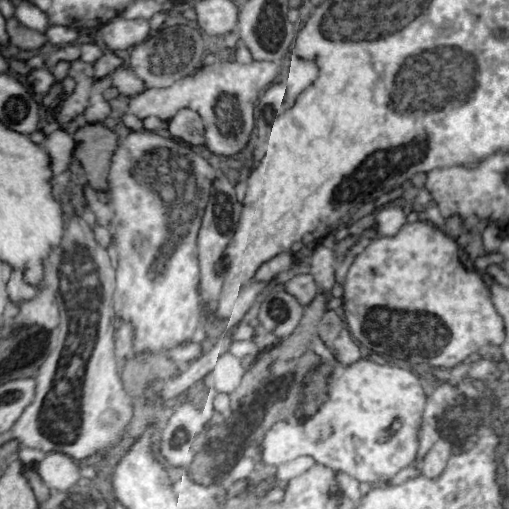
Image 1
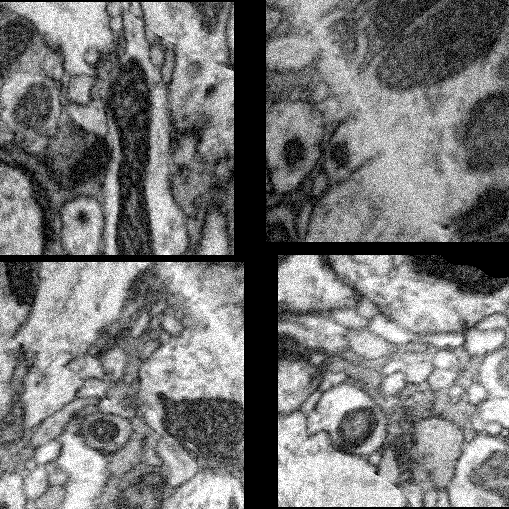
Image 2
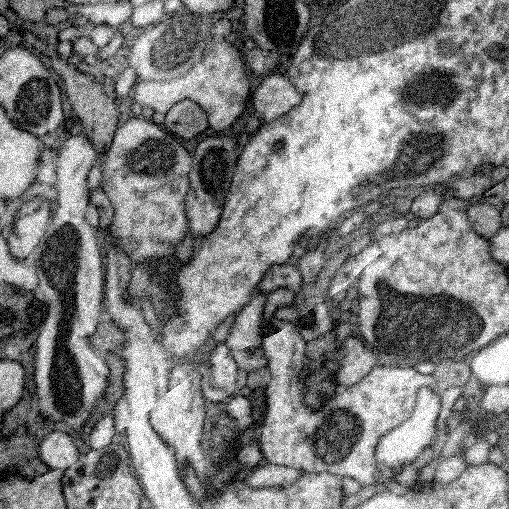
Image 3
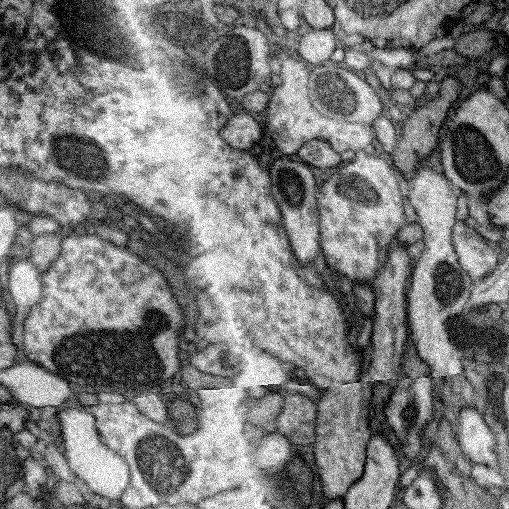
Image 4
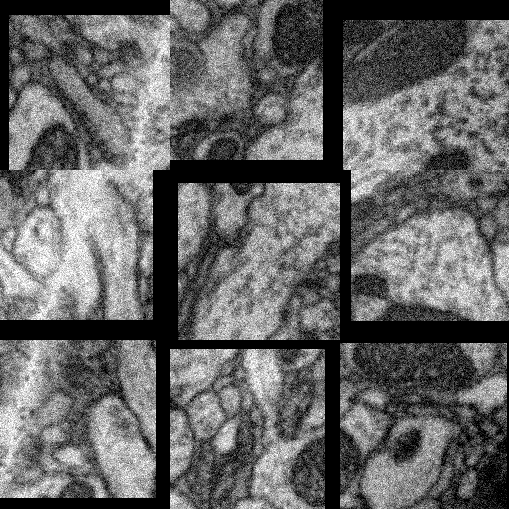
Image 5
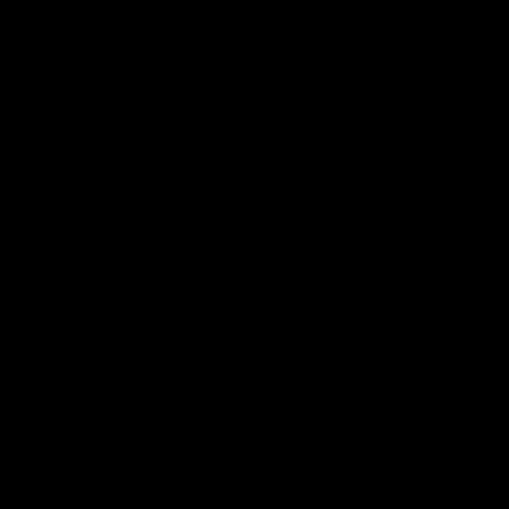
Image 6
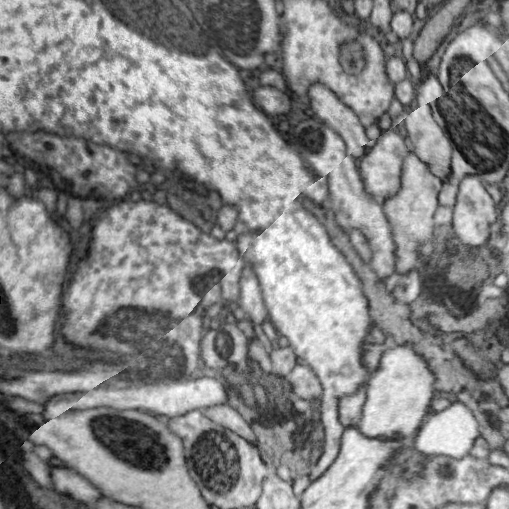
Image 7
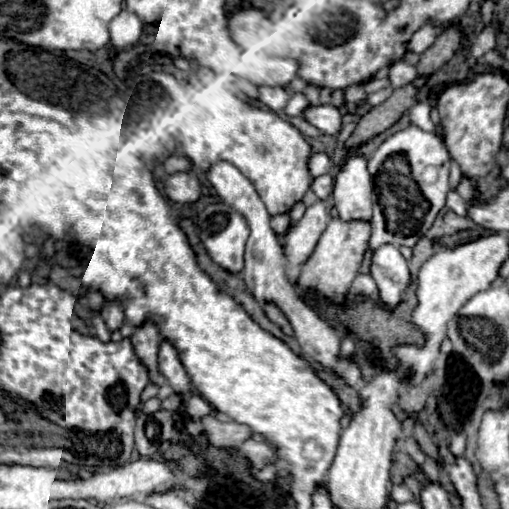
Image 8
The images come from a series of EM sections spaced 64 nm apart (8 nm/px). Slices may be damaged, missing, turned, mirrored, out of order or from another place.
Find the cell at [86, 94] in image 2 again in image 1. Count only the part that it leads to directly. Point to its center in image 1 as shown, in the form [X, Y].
[19, 288]

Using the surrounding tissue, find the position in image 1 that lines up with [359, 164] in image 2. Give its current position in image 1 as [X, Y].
[291, 97]

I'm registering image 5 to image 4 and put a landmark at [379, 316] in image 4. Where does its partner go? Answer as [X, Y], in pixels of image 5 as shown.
[136, 291]

